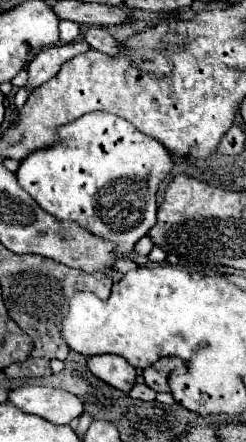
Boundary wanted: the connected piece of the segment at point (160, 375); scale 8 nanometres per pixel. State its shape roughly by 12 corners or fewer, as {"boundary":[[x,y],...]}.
{"boundary":[[177,356],[159,358],[143,370],[145,384],[169,392],[169,372],[181,366]]}

